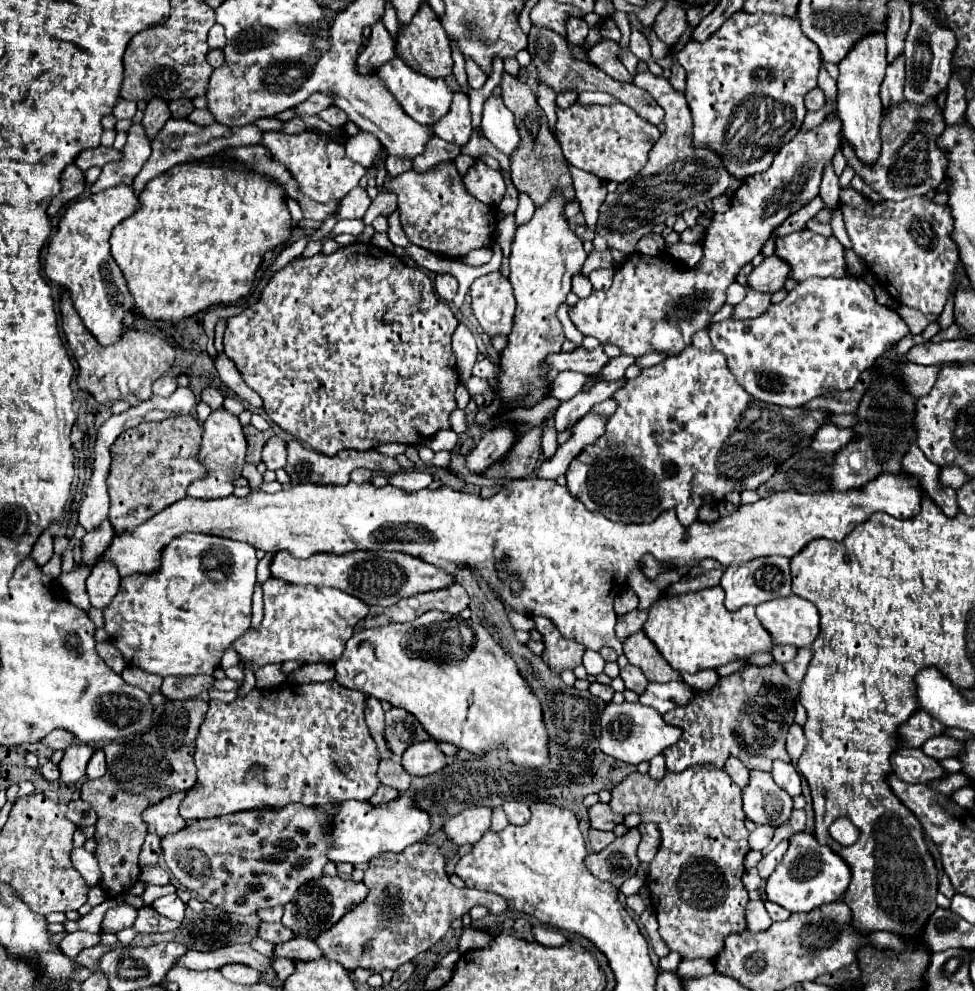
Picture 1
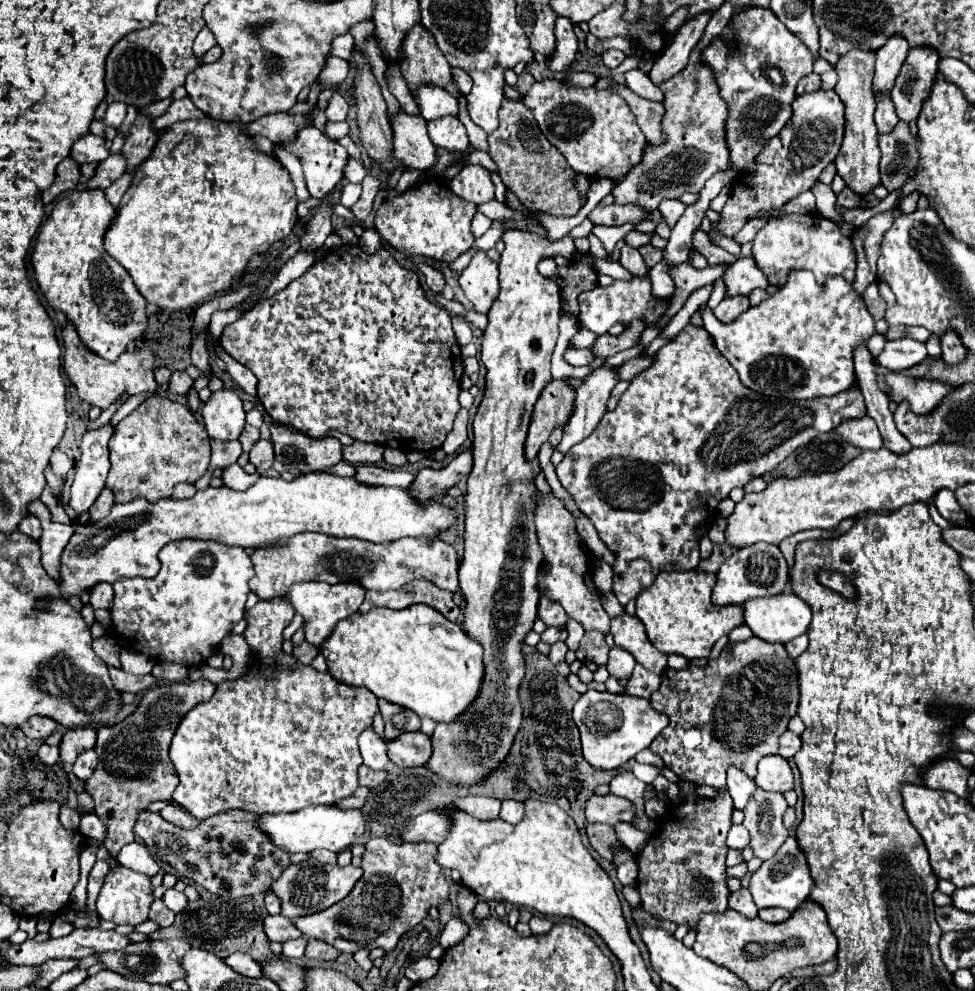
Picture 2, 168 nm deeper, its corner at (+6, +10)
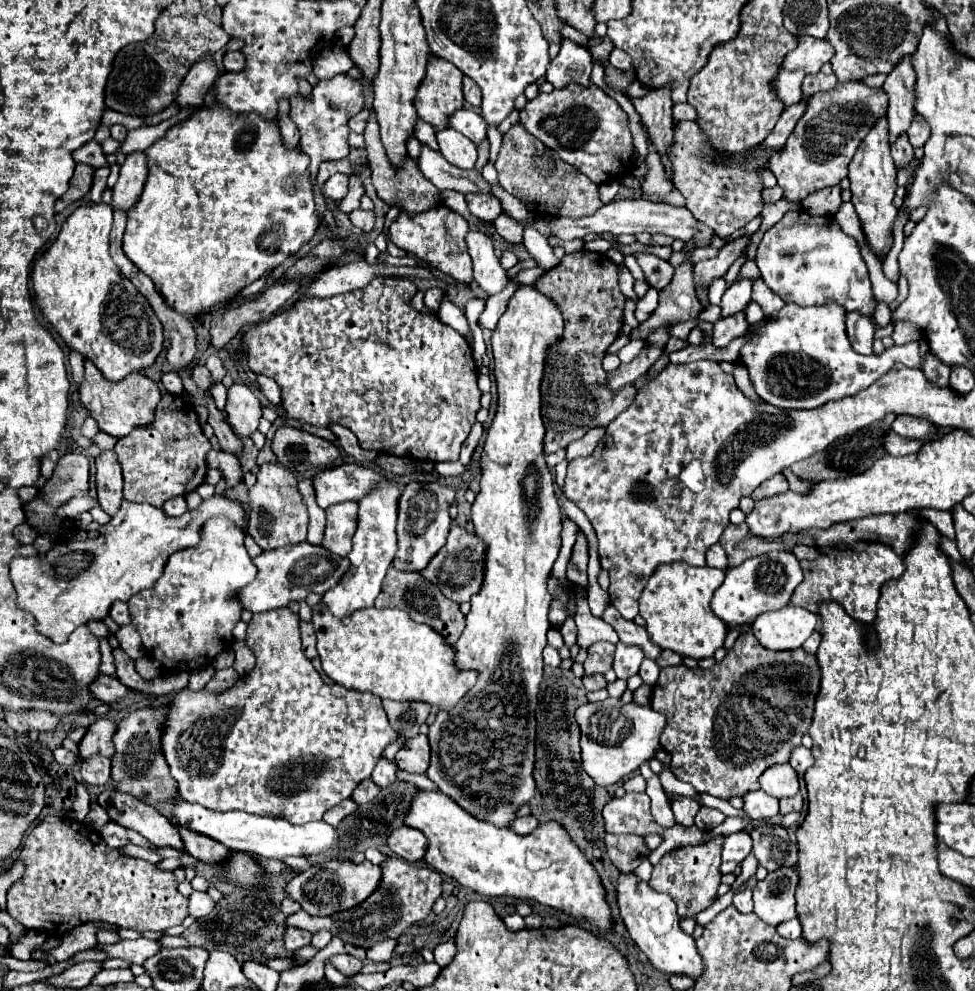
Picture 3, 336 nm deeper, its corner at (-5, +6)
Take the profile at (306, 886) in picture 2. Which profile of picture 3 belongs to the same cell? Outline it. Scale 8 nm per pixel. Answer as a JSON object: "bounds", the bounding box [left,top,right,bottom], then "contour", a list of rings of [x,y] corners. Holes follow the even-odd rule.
{"bounds":[285,860,381,916],"contour":[[[329,860],[329,862],[315,864],[309,870],[297,874],[293,880],[287,882],[285,892],[295,902],[299,902],[305,912],[313,916],[331,916],[335,912],[343,912],[361,904],[375,890],[379,880],[381,880],[381,868],[367,860],[363,860],[361,864]]]}

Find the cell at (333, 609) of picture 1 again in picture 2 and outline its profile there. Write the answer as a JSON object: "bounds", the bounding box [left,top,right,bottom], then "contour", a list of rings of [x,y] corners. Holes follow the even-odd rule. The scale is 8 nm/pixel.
{"bounds":[286,582,366,646],"contour":[[[302,582],[302,584],[294,584],[286,598],[294,604],[294,610],[300,612],[306,620],[306,640],[314,646],[320,646],[330,636],[336,622],[358,612],[364,600],[364,592],[366,590],[354,582],[340,582],[334,586],[324,582]]]}

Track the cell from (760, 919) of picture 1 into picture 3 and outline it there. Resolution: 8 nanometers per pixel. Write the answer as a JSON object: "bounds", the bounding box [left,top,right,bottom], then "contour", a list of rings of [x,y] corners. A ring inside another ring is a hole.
{"bounds":[733,890,753,914],"contour":[[[739,890],[733,898],[733,906],[741,912],[741,914],[751,914],[753,912],[753,898],[751,898],[751,890]]]}

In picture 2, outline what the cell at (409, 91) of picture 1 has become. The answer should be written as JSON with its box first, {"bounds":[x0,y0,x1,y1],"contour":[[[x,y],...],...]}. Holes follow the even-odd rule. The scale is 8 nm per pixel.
{"bounds":[414,86,458,120],"contour":[[[422,86],[414,94],[414,98],[420,106],[424,120],[436,120],[442,116],[458,116],[458,100],[438,86]]]}

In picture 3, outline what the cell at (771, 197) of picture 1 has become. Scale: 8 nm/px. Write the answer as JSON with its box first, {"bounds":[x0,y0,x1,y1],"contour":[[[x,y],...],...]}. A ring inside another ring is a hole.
{"bounds":[769,84,885,202],"contour":[[[839,84],[839,88],[829,92],[809,96],[805,114],[799,118],[787,144],[769,158],[769,168],[777,170],[777,186],[783,188],[783,198],[789,202],[801,202],[821,188],[839,184],[847,176],[847,166],[857,146],[885,110],[885,92],[863,84]]]}

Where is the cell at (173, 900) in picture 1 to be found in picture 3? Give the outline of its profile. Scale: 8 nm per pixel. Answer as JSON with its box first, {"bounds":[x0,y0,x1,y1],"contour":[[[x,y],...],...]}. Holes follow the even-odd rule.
{"bounds":[189,892,213,918],"contour":[[[193,892],[189,896],[189,916],[193,918],[203,918],[205,914],[209,914],[209,910],[213,910],[213,900],[207,896],[207,892]]]}

